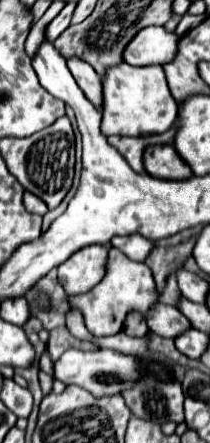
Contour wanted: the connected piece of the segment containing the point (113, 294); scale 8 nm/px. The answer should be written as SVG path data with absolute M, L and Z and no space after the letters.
M111 249L109 261L107 261L107 273L103 281L83 295L69 297L69 301L71 301L71 307L77 307L83 311L89 333L93 337L105 337L105 335L115 335L121 331L123 319L129 311L137 309L145 313L157 301L157 291L155 291L155 281L151 277L151 271L145 263L131 261L121 251Z

